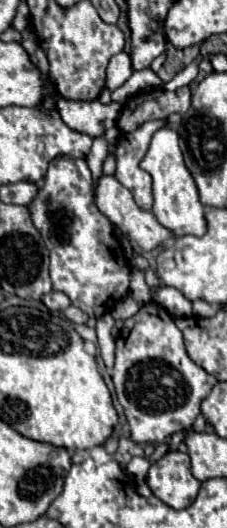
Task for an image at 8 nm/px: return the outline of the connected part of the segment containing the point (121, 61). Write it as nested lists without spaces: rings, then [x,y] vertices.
[[[119,52],[115,54],[111,60],[109,60],[109,66],[107,66],[107,88],[113,92],[117,88],[121,88],[129,76],[133,74],[133,68],[131,68],[131,58],[127,52]]]

